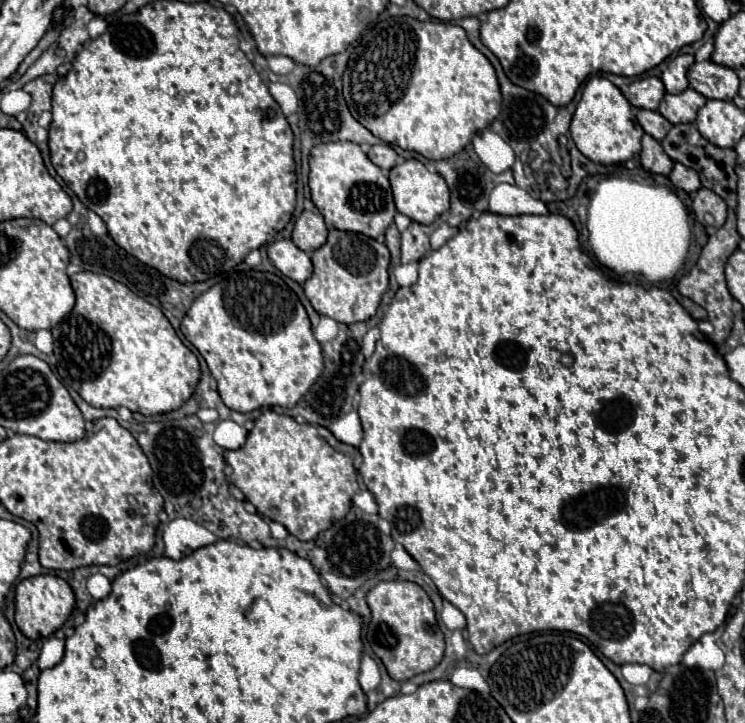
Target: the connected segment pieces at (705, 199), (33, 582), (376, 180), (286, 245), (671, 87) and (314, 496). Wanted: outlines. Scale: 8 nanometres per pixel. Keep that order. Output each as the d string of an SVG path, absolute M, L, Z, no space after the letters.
M699 188L693 198L693 212L701 224L711 224L715 228L723 226L727 218L727 204L713 190Z
M53 574L31 576L17 584L15 622L19 630L31 640L45 640L51 634L55 634L65 624L65 620L71 616L73 606L75 606L75 594L71 586L59 576L53 576Z
M355 142L317 144L309 158L309 188L311 200L319 208L329 228L359 232L369 238L379 238L391 226L397 210L387 176L377 168Z
M277 240L267 248L273 264L291 280L303 284L313 274L313 264L307 252L297 248L293 240Z
M679 54L679 56L675 56L667 64L667 70L663 72L661 80L663 80L663 84L665 84L669 94L679 94L679 92L683 92L689 86L689 82L687 82L687 70L689 70L689 66L693 62L695 62L693 54Z
M263 410L263 414L255 420L247 442L237 450L227 450L225 462L231 466L231 484L235 484L245 494L245 498L255 504L261 516L283 524L295 538L309 541L327 530L335 520L341 520L351 508L351 498L359 490L357 470L353 466L355 454L357 448L335 440L335 436L325 426L313 426L307 422L299 424L291 416Z

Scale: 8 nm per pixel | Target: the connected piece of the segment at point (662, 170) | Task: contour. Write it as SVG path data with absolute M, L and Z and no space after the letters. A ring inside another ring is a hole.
M643 134L643 150L641 150L641 164L645 170L655 172L655 174L663 174L667 176L673 168L673 160L665 154L663 146L659 144L659 140L651 138L649 134Z

